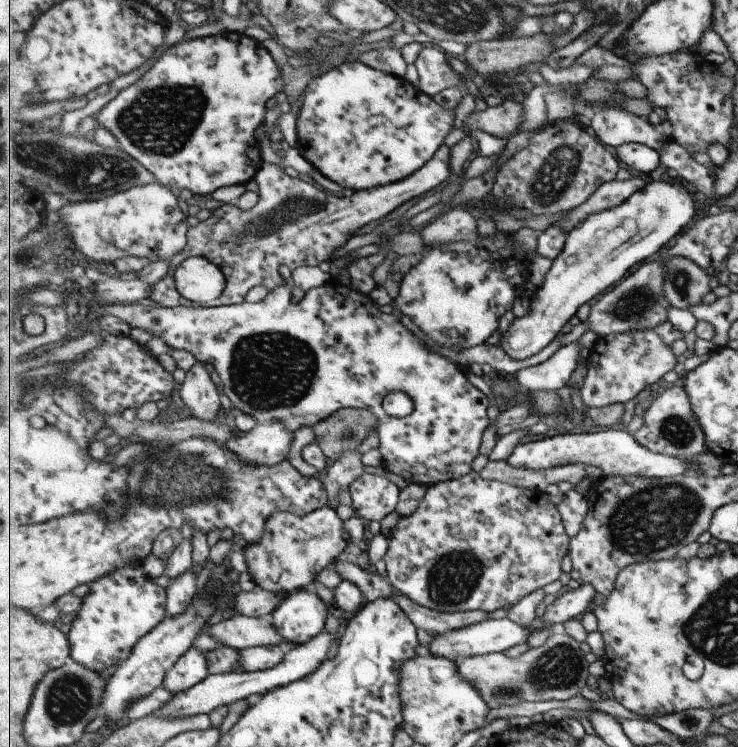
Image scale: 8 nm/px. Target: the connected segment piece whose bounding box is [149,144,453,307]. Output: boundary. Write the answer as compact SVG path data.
M445 144L435 157L411 177L391 185L375 189L355 191L341 197L319 186L305 182L301 178L291 178L285 170L265 163L256 175L260 200L251 210L241 210L236 204L223 204L215 208L211 216L191 227L187 248L174 256L169 262L167 276L153 285L149 301L162 307L177 307L186 303L184 296L177 290L175 272L184 260L191 257L209 259L221 268L227 280L225 292L214 300L213 307L219 305L243 304L251 288L263 286L273 291L281 285L277 268L287 264L291 270L300 267L318 267L321 262L331 262L331 254L343 246L359 228L369 222L382 220L387 214L409 202L415 196L445 184L451 176L452 148Z

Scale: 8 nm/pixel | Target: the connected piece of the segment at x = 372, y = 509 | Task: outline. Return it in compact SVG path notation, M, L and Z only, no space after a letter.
M364 473L351 487L352 508L360 518L381 521L398 509L399 486L387 476Z

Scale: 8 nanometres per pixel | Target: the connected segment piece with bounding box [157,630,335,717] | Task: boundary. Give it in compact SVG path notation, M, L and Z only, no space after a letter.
M324 630L323 633L315 636L311 641L288 649L283 661L271 669L252 672L232 671L231 673L210 675L202 682L199 682L199 685L175 695L173 700L166 703L166 706L157 713L166 717L192 716L201 713L208 715L211 710L219 708L219 706L228 706L232 702L243 700L243 698L254 700L270 691L302 680L304 677L316 672L325 661L329 646L333 644L334 640L334 634L329 634Z

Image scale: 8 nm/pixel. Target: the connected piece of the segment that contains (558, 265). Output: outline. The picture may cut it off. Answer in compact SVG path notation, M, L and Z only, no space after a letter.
M652 182L633 194L629 200L620 206L592 213L586 220L577 224L567 236L566 246L562 254L553 262L544 283L537 290L531 310L523 317L509 322L509 331L501 336L501 348L506 354L517 361L525 361L541 353L553 340L561 334L561 328L577 314L583 304L597 300L597 294L611 288L615 282L620 282L637 264L655 260L667 247L667 244L684 232L687 224L695 216L695 200L683 185L669 182Z

